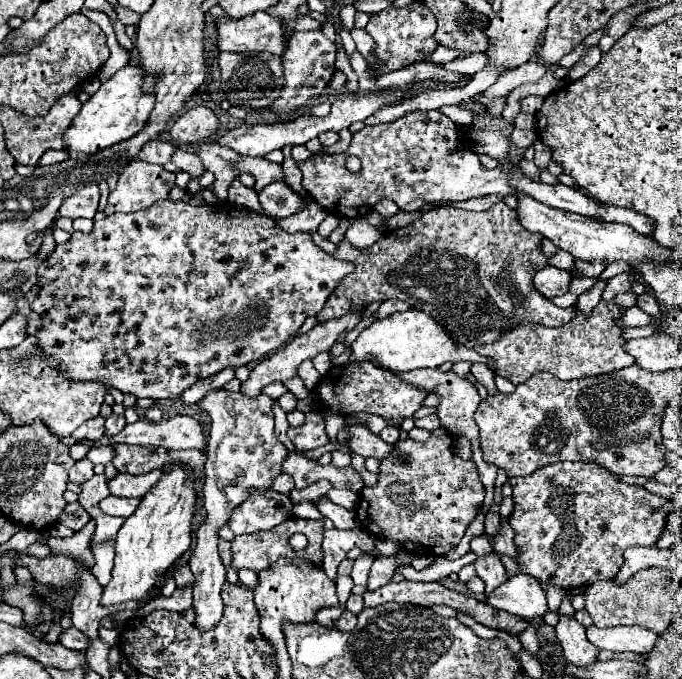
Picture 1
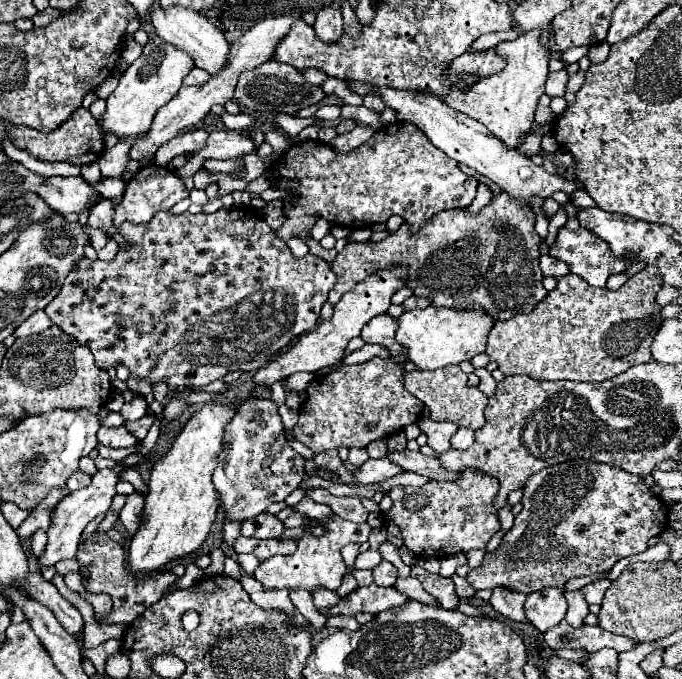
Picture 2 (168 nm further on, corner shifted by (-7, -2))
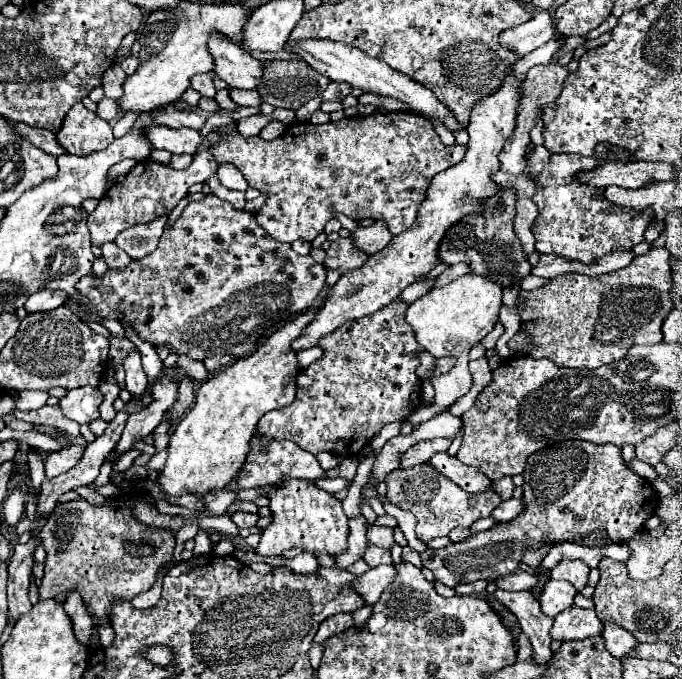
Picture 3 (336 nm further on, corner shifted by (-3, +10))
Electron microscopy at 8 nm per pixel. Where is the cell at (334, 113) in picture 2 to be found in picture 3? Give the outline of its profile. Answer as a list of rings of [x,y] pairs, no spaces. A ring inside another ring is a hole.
[[[330,82],[328,88],[322,92],[322,100],[342,100],[344,96],[348,96],[352,92],[350,84],[344,82]]]

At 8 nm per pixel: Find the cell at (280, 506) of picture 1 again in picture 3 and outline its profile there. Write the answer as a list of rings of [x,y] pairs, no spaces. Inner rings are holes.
[[[236,512],[232,516],[232,522],[238,526],[238,528],[252,528],[256,522],[258,522],[258,514],[246,514],[246,512]]]

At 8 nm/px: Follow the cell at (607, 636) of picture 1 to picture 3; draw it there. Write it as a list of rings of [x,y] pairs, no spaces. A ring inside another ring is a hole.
[[[570,606],[568,610],[562,610],[554,618],[552,626],[552,638],[566,642],[566,640],[584,640],[590,636],[602,634],[602,622],[598,620],[594,610],[584,610],[578,606]]]

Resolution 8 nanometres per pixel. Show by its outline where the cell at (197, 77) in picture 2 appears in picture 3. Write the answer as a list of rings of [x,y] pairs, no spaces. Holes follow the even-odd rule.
[[[210,74],[194,76],[192,78],[192,88],[196,92],[200,92],[200,96],[206,96],[206,98],[214,98],[216,96],[216,88],[214,88],[214,82],[212,82]]]

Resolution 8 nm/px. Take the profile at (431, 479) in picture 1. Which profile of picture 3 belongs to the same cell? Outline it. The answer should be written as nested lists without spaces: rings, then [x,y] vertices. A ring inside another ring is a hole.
[[[426,462],[414,468],[400,468],[396,472],[390,472],[386,476],[386,486],[390,504],[402,510],[410,510],[416,516],[416,536],[422,542],[428,542],[436,536],[448,536],[448,532],[456,526],[472,526],[476,520],[490,516],[492,510],[502,502],[494,490],[488,490],[486,494],[464,492],[460,486],[456,486],[444,474],[436,472],[436,468]]]

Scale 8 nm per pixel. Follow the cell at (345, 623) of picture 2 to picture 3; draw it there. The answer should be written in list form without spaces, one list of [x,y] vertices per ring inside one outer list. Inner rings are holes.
[[[336,614],[336,616],[330,616],[328,620],[324,620],[316,632],[316,638],[314,642],[324,648],[324,642],[330,638],[330,636],[336,636],[344,630],[352,628],[352,614]]]

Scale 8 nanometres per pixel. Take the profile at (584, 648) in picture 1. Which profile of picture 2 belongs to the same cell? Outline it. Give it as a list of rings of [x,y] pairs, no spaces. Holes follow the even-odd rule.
[[[580,590],[574,592],[564,592],[566,602],[568,602],[568,612],[566,612],[566,622],[572,624],[572,628],[582,628],[584,618],[588,616],[588,604]]]

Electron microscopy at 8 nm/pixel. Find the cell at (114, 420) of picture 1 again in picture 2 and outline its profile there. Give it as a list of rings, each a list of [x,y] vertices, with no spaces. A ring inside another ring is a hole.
[[[134,398],[130,404],[124,404],[122,410],[120,410],[124,422],[132,422],[132,420],[138,420],[146,414],[146,402],[142,398]]]

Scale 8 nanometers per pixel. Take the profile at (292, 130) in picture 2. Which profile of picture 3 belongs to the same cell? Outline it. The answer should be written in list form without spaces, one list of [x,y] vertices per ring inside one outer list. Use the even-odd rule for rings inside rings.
[[[230,90],[230,98],[238,104],[238,106],[254,106],[258,108],[262,98],[258,96],[256,90]]]

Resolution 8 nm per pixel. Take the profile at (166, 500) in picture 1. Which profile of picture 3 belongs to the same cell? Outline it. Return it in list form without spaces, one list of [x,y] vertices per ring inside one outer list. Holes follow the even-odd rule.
[[[326,298],[274,332],[250,356],[238,358],[234,364],[202,382],[196,392],[196,402],[170,436],[168,460],[158,476],[164,492],[170,496],[204,496],[210,490],[224,488],[232,478],[236,478],[248,456],[250,440],[256,434],[260,416],[288,406],[296,398],[296,376],[302,368],[296,358],[298,352],[292,352],[292,342],[304,334],[306,324],[310,324],[312,316],[316,316],[324,302]]]

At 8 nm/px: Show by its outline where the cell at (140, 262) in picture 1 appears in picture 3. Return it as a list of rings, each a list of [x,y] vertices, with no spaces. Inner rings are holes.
[[[208,194],[198,202],[190,202],[182,216],[172,228],[164,230],[158,250],[146,258],[132,260],[124,270],[110,270],[104,278],[84,276],[76,288],[80,294],[88,296],[98,308],[98,316],[88,314],[90,320],[100,322],[100,318],[118,318],[132,324],[132,328],[154,346],[170,346],[170,352],[188,354],[196,360],[206,356],[230,354],[236,358],[248,356],[256,346],[264,344],[268,336],[280,330],[292,314],[302,314],[310,308],[324,288],[326,268],[316,264],[310,256],[294,254],[290,244],[280,244],[272,240],[264,228],[254,220],[248,210],[234,210],[228,202]]]

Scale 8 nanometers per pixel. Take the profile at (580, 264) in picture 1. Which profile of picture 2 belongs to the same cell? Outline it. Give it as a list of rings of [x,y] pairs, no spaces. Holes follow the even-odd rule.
[[[572,202],[566,204],[566,212],[568,212],[568,222],[560,228],[558,232],[558,238],[556,238],[556,244],[550,248],[550,256],[556,256],[560,260],[564,260],[570,268],[572,274],[584,278],[590,286],[598,286],[598,288],[604,288],[608,276],[612,274],[620,274],[622,270],[626,270],[626,264],[622,260],[618,260],[610,248],[608,248],[608,242],[600,240],[598,236],[594,236],[590,230],[582,228],[578,224],[578,220],[574,218],[574,214],[578,212],[578,206],[574,206]]]

